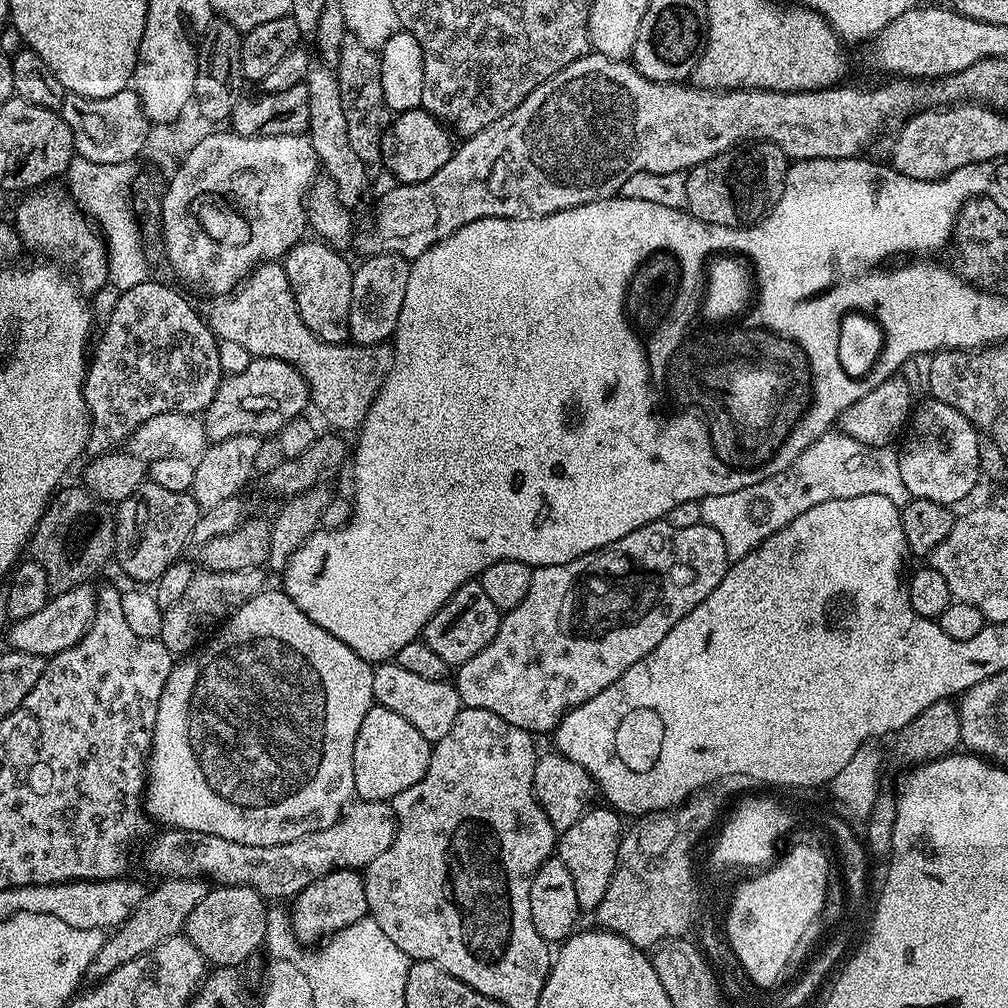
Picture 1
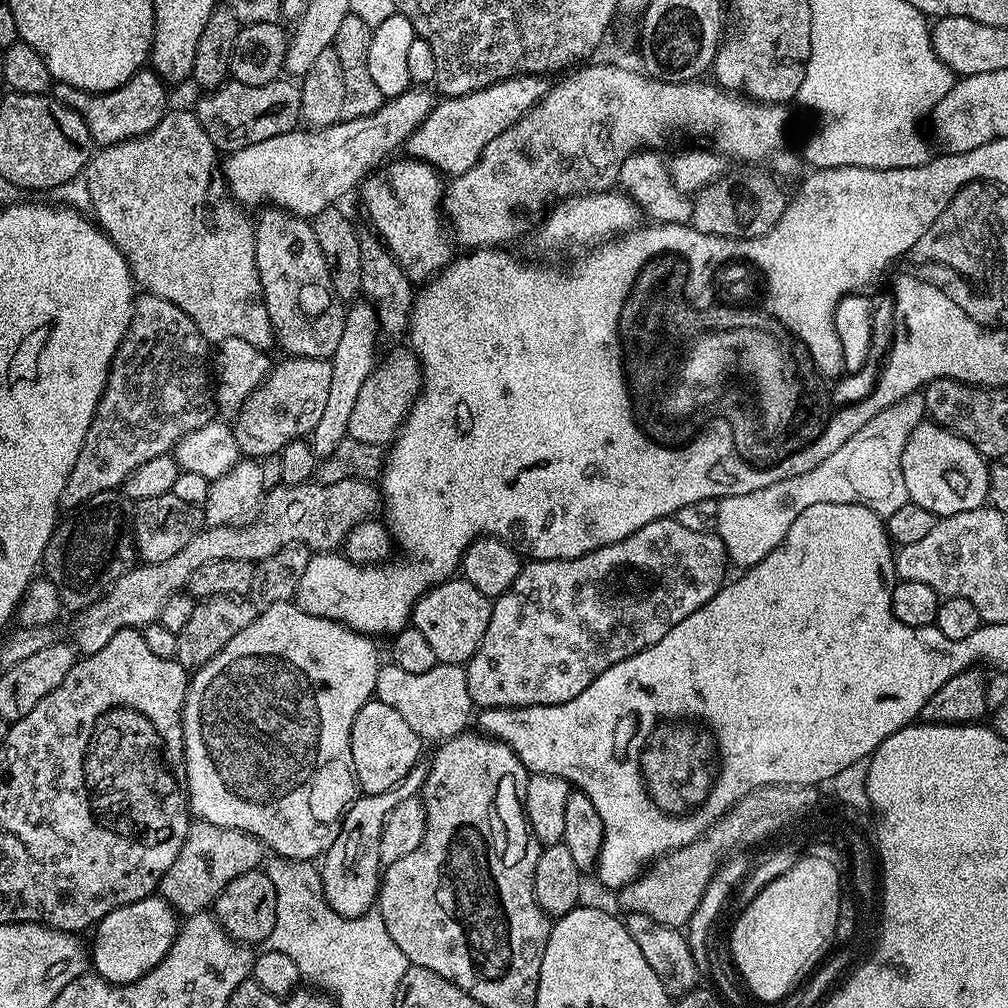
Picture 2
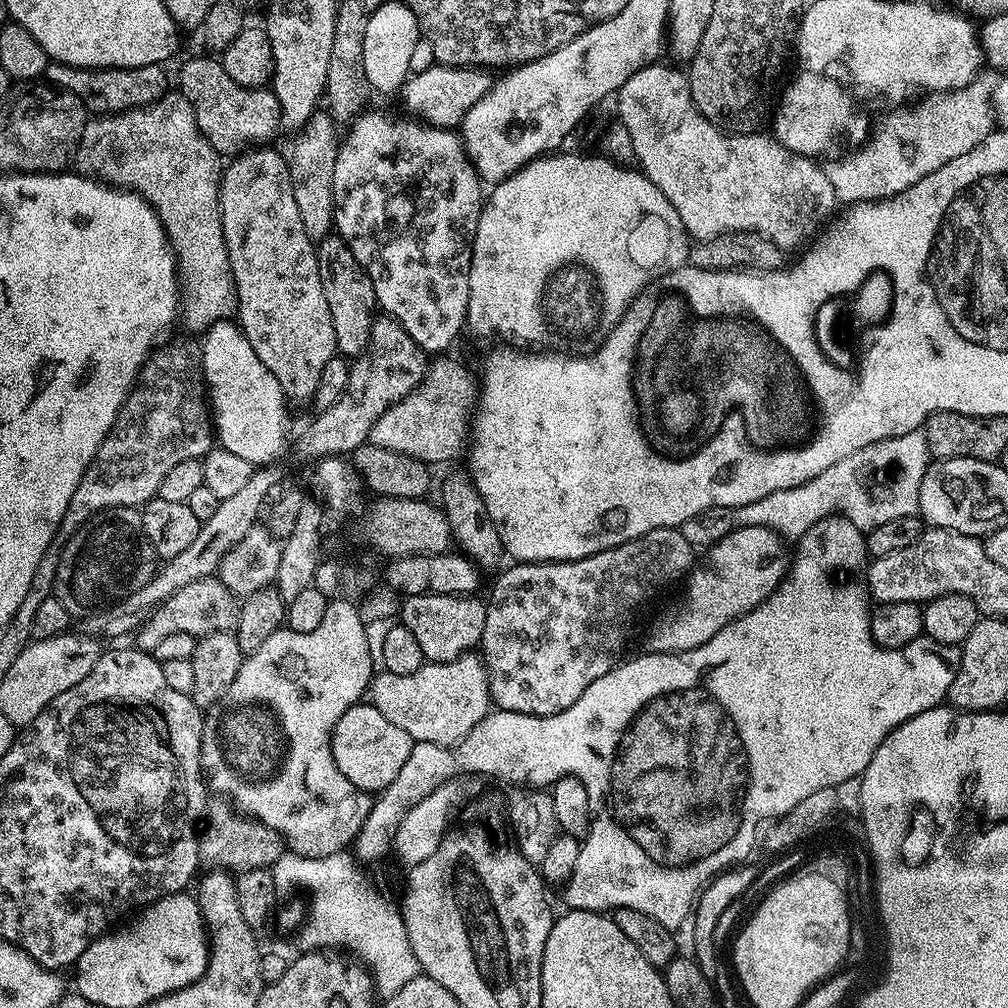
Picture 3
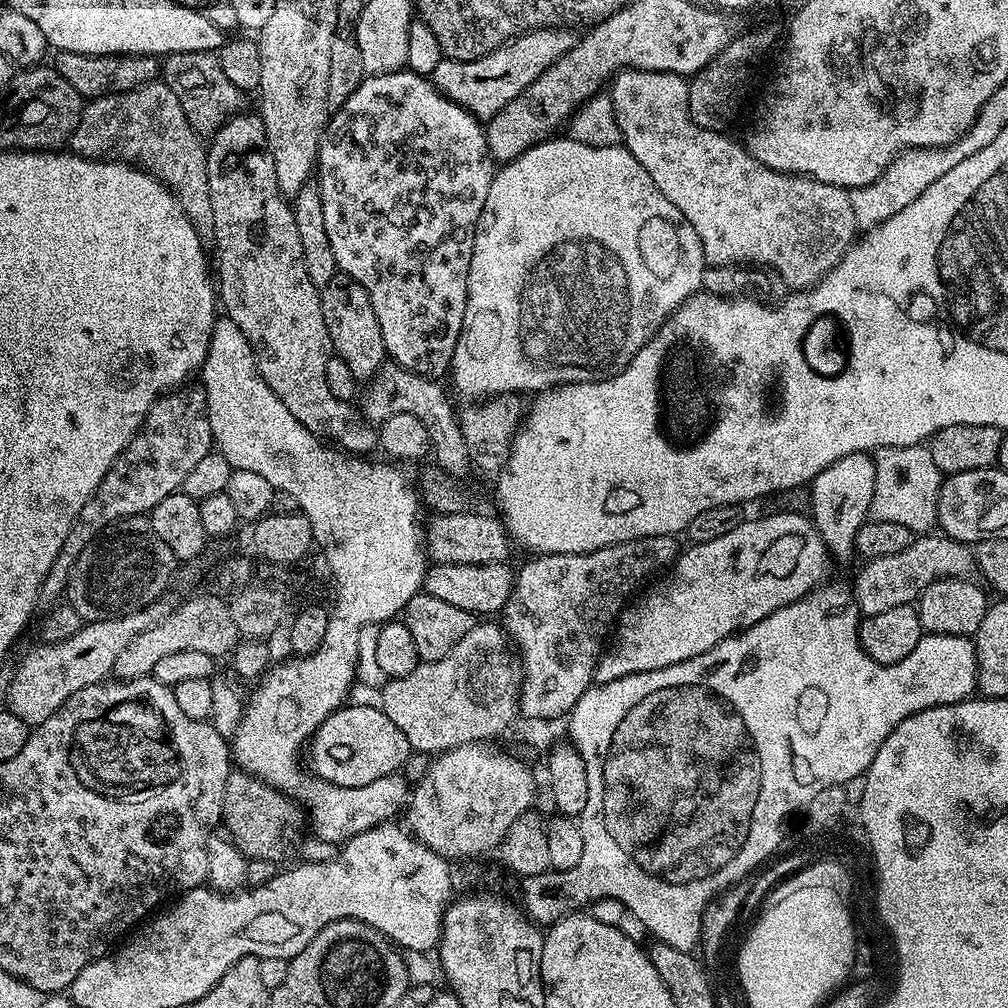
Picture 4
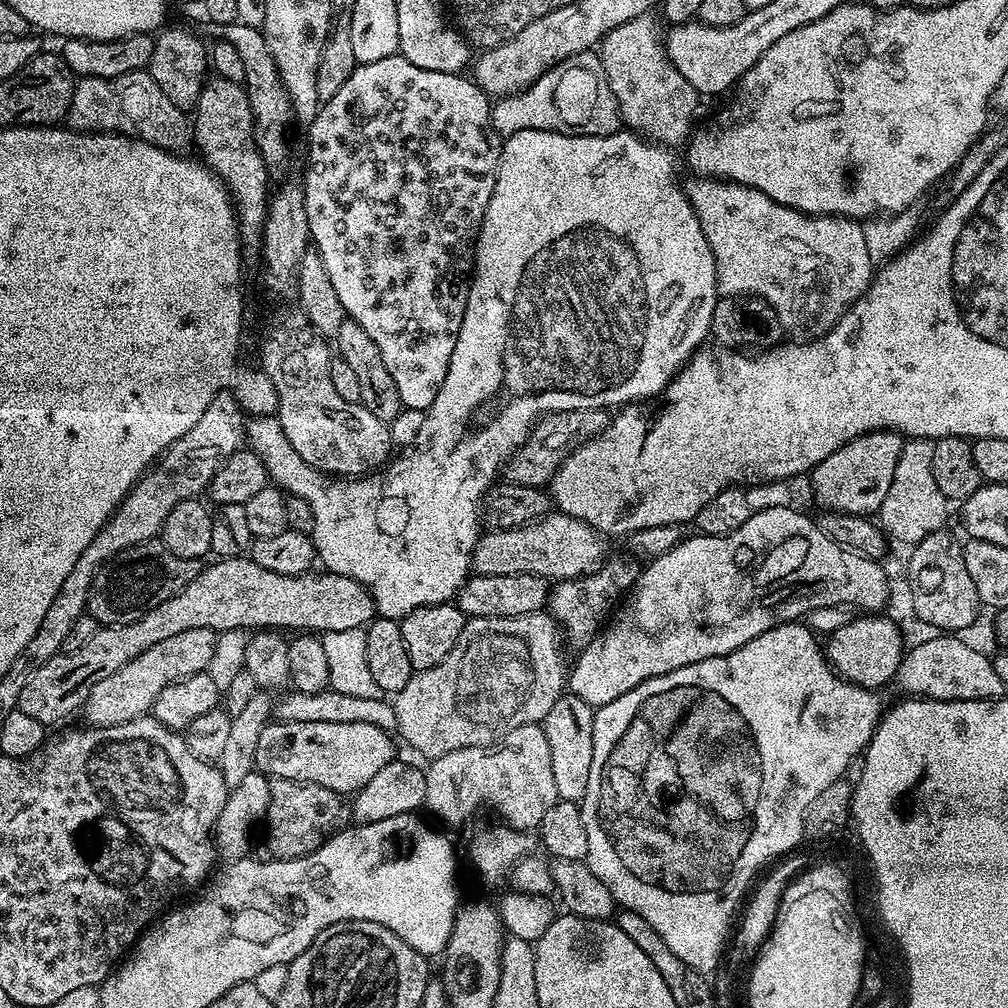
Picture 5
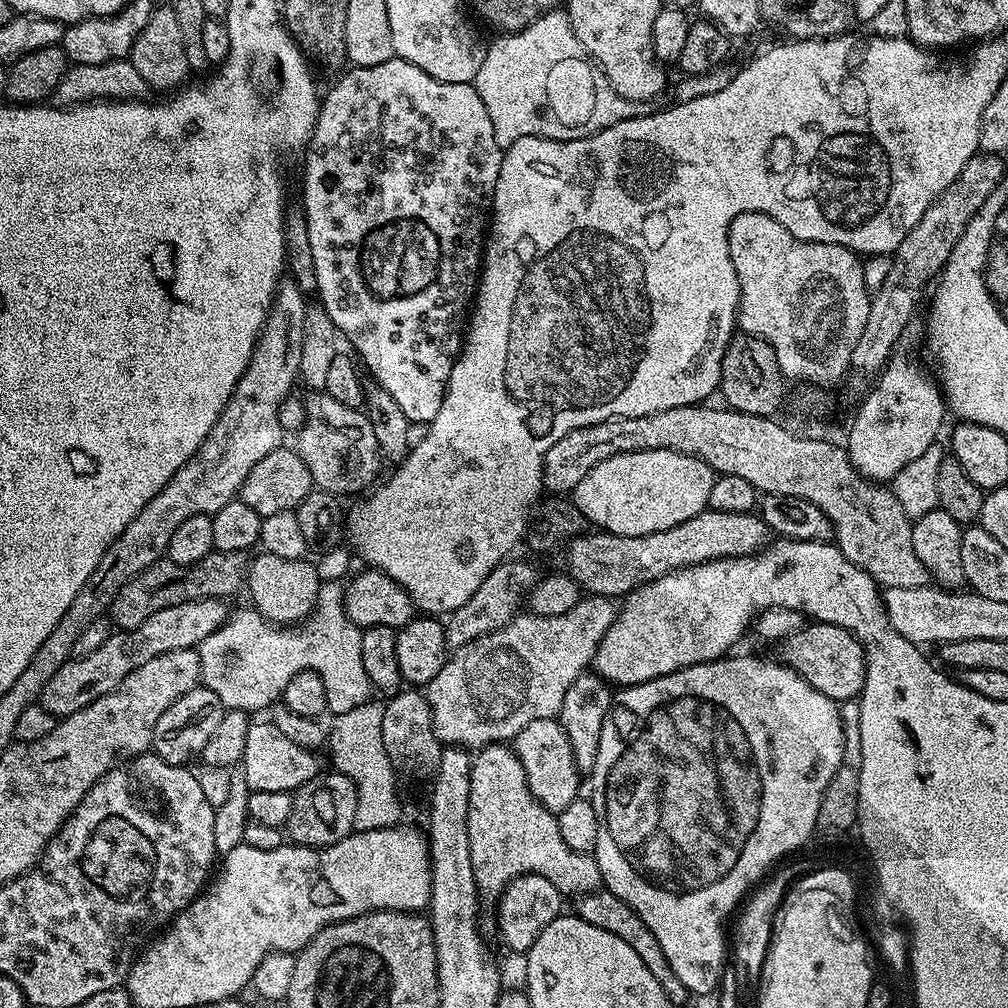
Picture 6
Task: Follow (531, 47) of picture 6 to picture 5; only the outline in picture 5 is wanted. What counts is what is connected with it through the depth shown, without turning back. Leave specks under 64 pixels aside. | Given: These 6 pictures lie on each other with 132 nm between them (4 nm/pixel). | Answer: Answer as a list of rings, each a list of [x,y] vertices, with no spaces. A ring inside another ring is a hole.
[[[592,54],[572,56],[565,63],[557,64],[555,68],[542,73],[527,88],[515,92],[512,96],[497,99],[492,104],[494,130],[502,138],[512,136],[518,130],[546,130],[547,132],[561,132],[567,136],[609,136],[621,131],[620,107],[610,90],[608,79],[597,64],[597,57]]]

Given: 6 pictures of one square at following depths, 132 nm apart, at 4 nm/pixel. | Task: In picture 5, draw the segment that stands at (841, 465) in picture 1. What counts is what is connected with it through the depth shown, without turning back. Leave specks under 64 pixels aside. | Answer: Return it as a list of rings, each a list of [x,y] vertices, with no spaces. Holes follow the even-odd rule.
[[[909,439],[898,458],[898,466],[894,466],[890,490],[886,490],[886,498],[882,498],[878,513],[880,527],[893,541],[901,540],[907,546],[914,546],[947,525],[944,523],[948,520],[948,508],[950,501],[944,497],[942,490],[938,490],[938,482],[934,482],[933,441]]]

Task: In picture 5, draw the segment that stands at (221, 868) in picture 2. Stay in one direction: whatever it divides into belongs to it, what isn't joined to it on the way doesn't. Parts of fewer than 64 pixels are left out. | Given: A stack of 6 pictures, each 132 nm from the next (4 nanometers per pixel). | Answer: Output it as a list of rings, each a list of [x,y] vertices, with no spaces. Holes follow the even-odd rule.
[[[277,776],[269,779],[268,786],[270,806],[266,825],[268,824],[268,848],[272,851],[269,853],[278,860],[296,860],[299,856],[317,852],[341,823],[341,797],[334,790],[326,790],[326,786],[303,784]]]

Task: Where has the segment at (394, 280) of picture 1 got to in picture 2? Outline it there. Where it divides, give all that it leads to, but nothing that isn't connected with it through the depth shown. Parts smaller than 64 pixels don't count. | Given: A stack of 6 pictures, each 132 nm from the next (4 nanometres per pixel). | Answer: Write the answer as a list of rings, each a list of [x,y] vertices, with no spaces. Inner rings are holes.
[[[367,301],[353,303],[346,311],[342,335],[330,357],[332,362],[329,400],[325,413],[310,437],[310,443],[317,459],[324,459],[334,452],[338,442],[347,437],[350,415],[353,414],[358,391],[376,364],[376,342],[380,339],[379,324],[375,308]]]

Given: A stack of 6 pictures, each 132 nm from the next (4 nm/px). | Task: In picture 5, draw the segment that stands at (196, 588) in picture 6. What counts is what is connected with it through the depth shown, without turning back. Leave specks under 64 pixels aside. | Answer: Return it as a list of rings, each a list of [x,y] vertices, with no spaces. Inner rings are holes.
[[[155,539],[126,548],[120,555],[101,564],[96,572],[92,579],[92,589],[88,592],[87,615],[94,617],[100,626],[134,622],[154,610],[154,606],[166,602],[166,598],[178,594],[190,582],[194,582],[201,567],[200,560],[178,558],[170,554],[163,542]]]

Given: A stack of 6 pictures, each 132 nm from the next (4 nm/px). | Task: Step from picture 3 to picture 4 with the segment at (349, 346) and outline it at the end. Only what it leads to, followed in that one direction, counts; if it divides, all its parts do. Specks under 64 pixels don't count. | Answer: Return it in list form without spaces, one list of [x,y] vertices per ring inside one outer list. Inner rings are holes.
[[[338,274],[320,289],[320,305],[332,343],[331,351],[350,366],[350,374],[354,374],[357,382],[371,381],[384,367],[386,353],[378,318],[374,318],[374,306],[370,306],[370,294],[366,294],[364,287],[354,282],[354,278]]]

